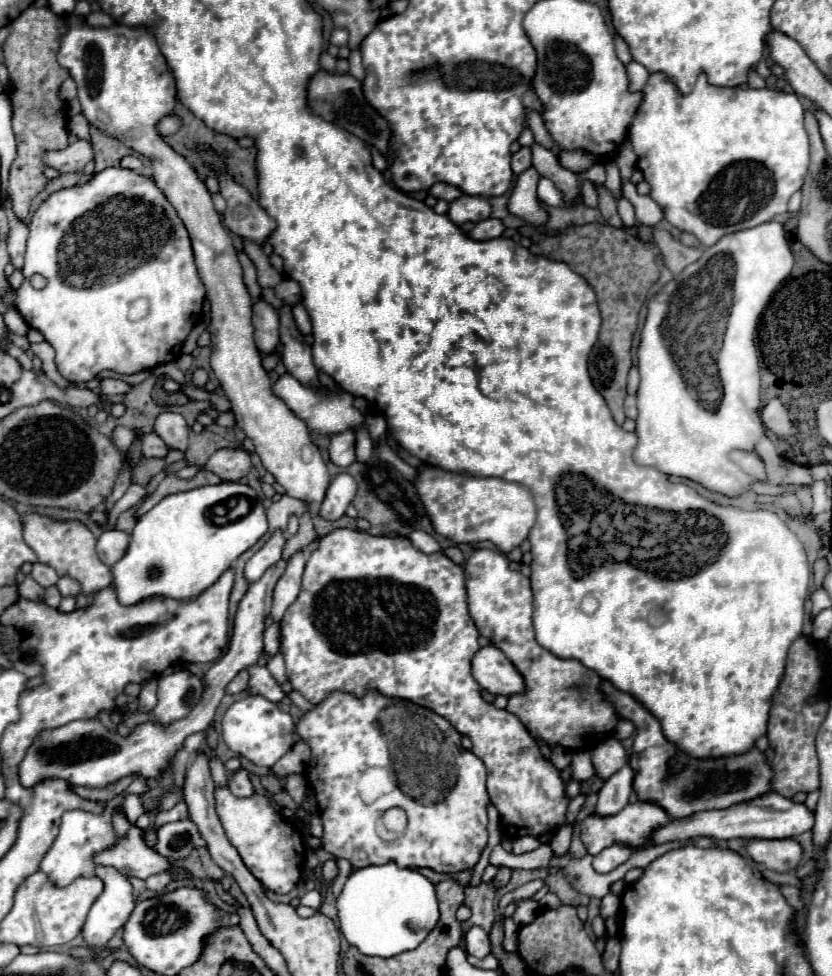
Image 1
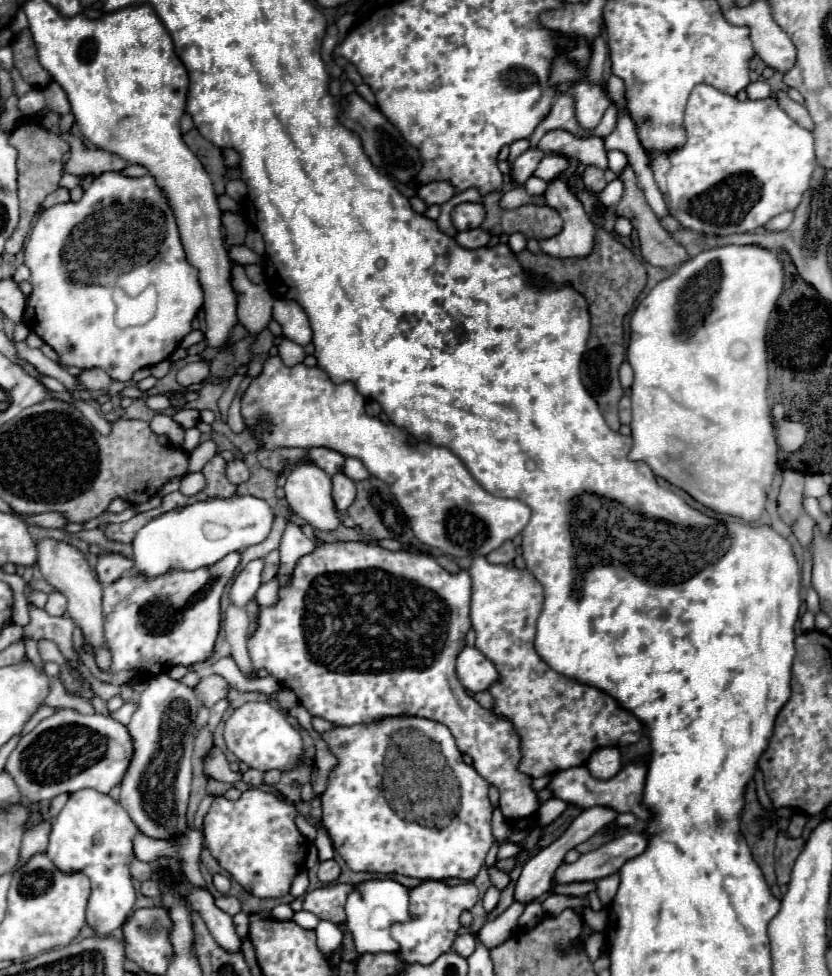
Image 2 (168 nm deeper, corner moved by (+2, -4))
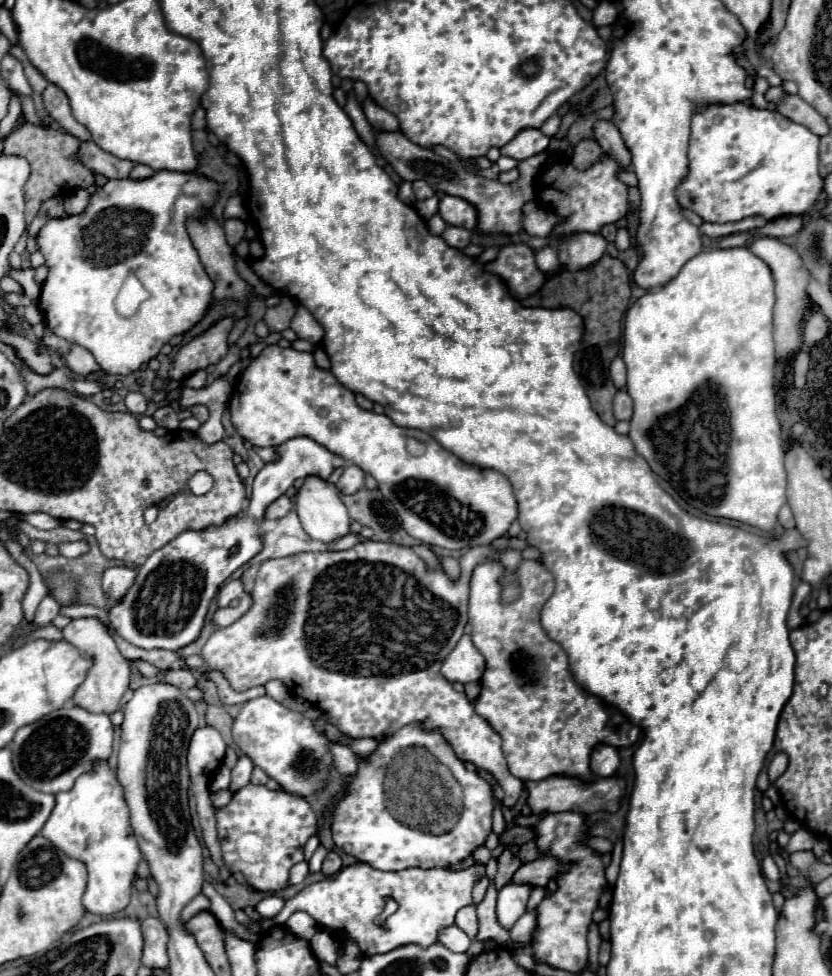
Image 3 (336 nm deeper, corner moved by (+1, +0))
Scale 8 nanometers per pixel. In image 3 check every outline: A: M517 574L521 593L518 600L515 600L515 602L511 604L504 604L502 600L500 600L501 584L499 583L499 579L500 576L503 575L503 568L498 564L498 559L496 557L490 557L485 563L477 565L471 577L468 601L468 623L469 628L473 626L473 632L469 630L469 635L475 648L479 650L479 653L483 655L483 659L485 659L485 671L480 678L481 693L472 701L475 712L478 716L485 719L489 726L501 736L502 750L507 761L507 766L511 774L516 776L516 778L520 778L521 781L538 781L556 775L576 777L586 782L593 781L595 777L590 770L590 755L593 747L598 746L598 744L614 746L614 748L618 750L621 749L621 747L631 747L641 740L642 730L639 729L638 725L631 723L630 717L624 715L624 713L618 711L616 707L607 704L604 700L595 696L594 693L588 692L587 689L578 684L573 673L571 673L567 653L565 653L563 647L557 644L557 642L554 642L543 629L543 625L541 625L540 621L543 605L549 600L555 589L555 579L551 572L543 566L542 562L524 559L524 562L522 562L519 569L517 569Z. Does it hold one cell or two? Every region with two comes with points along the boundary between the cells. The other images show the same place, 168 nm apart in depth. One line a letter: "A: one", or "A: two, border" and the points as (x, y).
A: one

